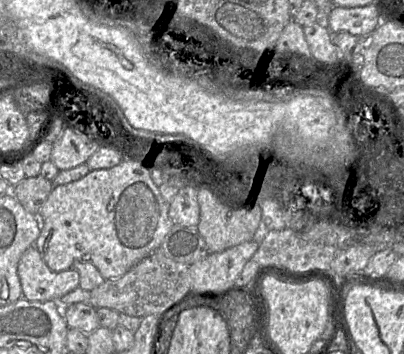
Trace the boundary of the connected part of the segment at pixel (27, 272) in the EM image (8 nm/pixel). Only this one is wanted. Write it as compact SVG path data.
M35 245L29 246L21 255L17 273L22 296L29 301L59 303L61 297L79 286L79 274L76 270L50 270Z

